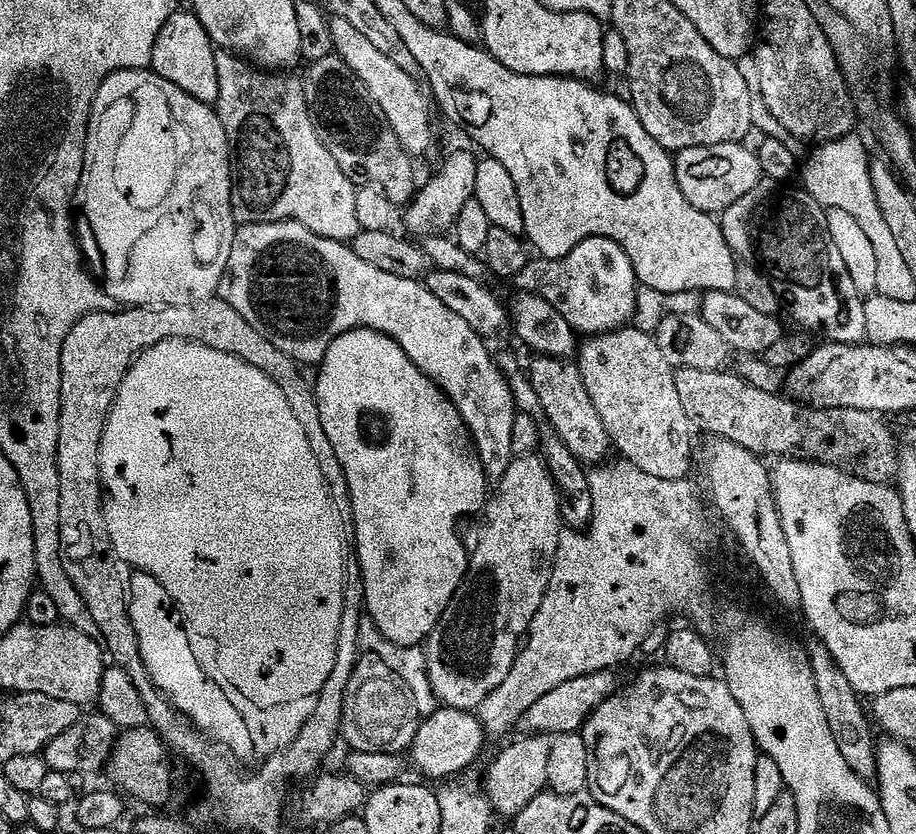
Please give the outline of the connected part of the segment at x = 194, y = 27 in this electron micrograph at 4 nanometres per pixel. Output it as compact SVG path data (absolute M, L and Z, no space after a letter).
M177 14L168 19L168 24L160 31L152 55L152 68L156 75L174 82L178 90L190 94L198 102L215 105L220 99L221 67L217 64L218 52L210 34L194 14Z

